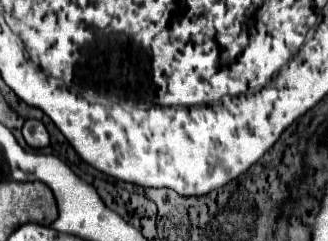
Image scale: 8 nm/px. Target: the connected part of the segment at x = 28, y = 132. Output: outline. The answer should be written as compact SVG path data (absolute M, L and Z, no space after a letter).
M25 120L23 126L23 138L31 148L45 148L49 144L49 134L43 122L39 120Z

